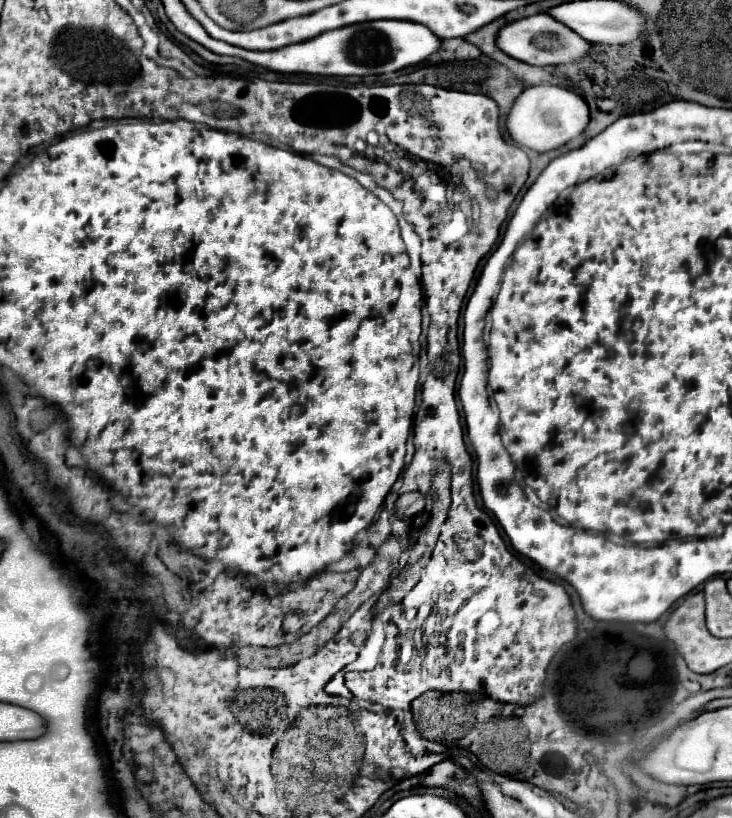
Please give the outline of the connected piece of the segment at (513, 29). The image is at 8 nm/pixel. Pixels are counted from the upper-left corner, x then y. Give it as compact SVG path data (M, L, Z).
M536 14L522 20L516 20L498 32L498 46L508 56L514 56L532 66L560 66L578 62L590 54L592 44L570 30L566 24L554 20L550 14Z

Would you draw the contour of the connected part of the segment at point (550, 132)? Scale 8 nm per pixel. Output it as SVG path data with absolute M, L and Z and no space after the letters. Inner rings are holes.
M538 84L526 88L522 96L518 96L514 110L508 116L508 132L518 144L536 152L548 152L578 136L588 126L588 120L588 104L582 96L552 84Z

